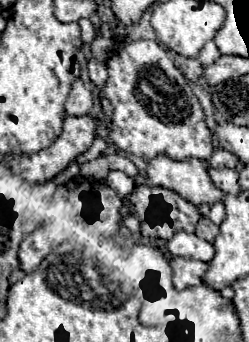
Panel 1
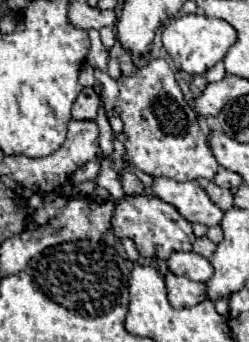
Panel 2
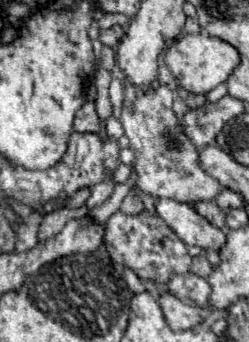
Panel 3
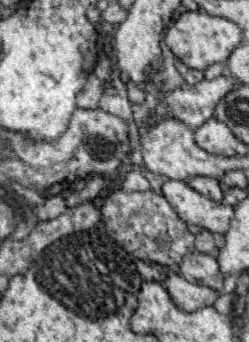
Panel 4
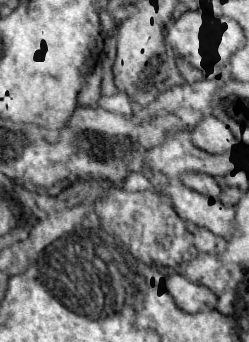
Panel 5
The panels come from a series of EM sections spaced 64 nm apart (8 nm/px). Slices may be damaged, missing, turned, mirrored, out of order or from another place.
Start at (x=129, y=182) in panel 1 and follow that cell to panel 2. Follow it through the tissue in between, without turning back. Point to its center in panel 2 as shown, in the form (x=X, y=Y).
(x=108, y=179)

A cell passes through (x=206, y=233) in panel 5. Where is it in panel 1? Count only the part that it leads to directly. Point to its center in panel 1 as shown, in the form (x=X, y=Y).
(x=206, y=230)

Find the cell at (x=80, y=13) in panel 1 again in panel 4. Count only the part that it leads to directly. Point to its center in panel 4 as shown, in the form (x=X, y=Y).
(x=115, y=14)

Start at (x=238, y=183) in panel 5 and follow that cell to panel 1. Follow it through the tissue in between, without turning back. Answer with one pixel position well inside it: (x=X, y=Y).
(x=221, y=159)

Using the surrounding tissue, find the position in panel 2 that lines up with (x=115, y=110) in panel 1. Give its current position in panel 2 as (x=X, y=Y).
(x=119, y=124)

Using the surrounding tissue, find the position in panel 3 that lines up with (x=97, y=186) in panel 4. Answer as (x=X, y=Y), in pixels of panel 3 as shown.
(x=95, y=205)

